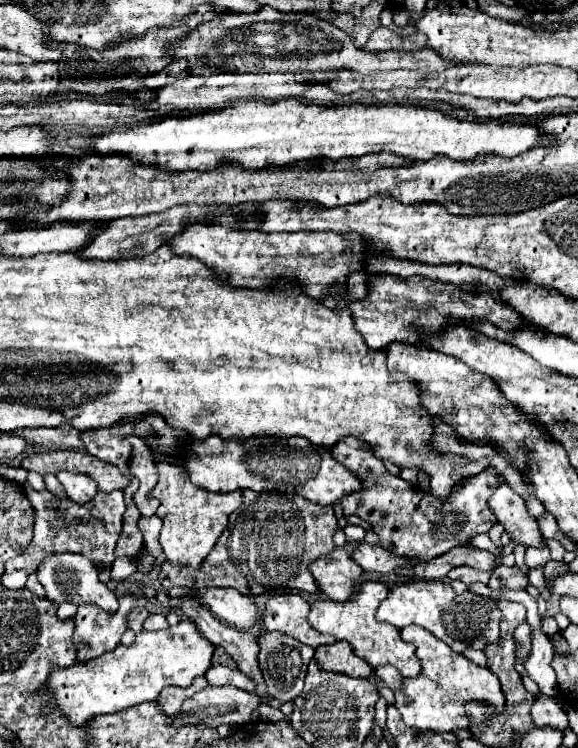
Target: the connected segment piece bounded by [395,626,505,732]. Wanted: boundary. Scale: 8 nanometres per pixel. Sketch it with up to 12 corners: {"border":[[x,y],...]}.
{"border":[[407,626],[421,674],[395,692],[407,726],[469,728],[465,710],[501,714],[499,678],[455,654],[425,628]]}

